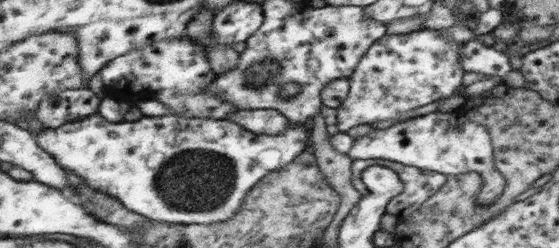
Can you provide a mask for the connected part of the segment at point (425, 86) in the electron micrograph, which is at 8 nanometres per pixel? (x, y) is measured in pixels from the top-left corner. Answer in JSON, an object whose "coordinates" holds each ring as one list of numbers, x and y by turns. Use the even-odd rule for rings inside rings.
{"coordinates":[[421,28,406,34,385,34,370,46,354,69,346,100,337,108,337,127,346,132,358,124,392,120,398,114,450,96,462,86,462,43,448,39,440,29]]}

